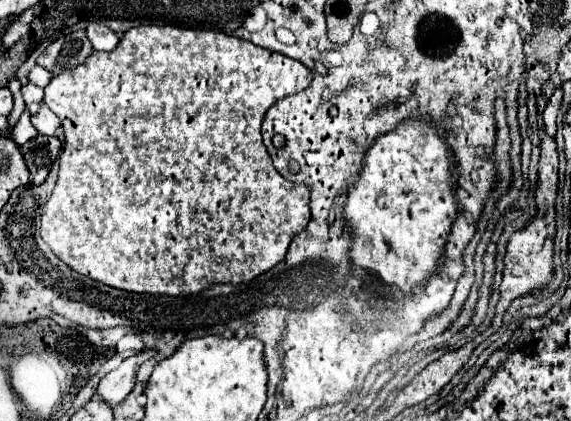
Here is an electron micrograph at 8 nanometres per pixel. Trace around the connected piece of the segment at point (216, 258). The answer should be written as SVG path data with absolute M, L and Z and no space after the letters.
M140 25L124 33L120 45L110 53L94 51L86 63L52 77L44 87L44 103L60 117L64 125L64 149L60 153L60 171L56 187L42 209L42 229L40 235L44 243L76 273L92 275L94 281L106 283L116 289L134 293L154 293L154 295L194 295L212 285L248 283L254 277L266 273L270 267L280 263L288 251L288 245L296 233L300 233L310 221L310 189L302 183L286 181L274 167L264 143L260 125L276 101L304 91L310 83L310 69L300 61L294 61L282 53L274 53L244 39L220 33L220 31L200 31L182 29L172 25Z

